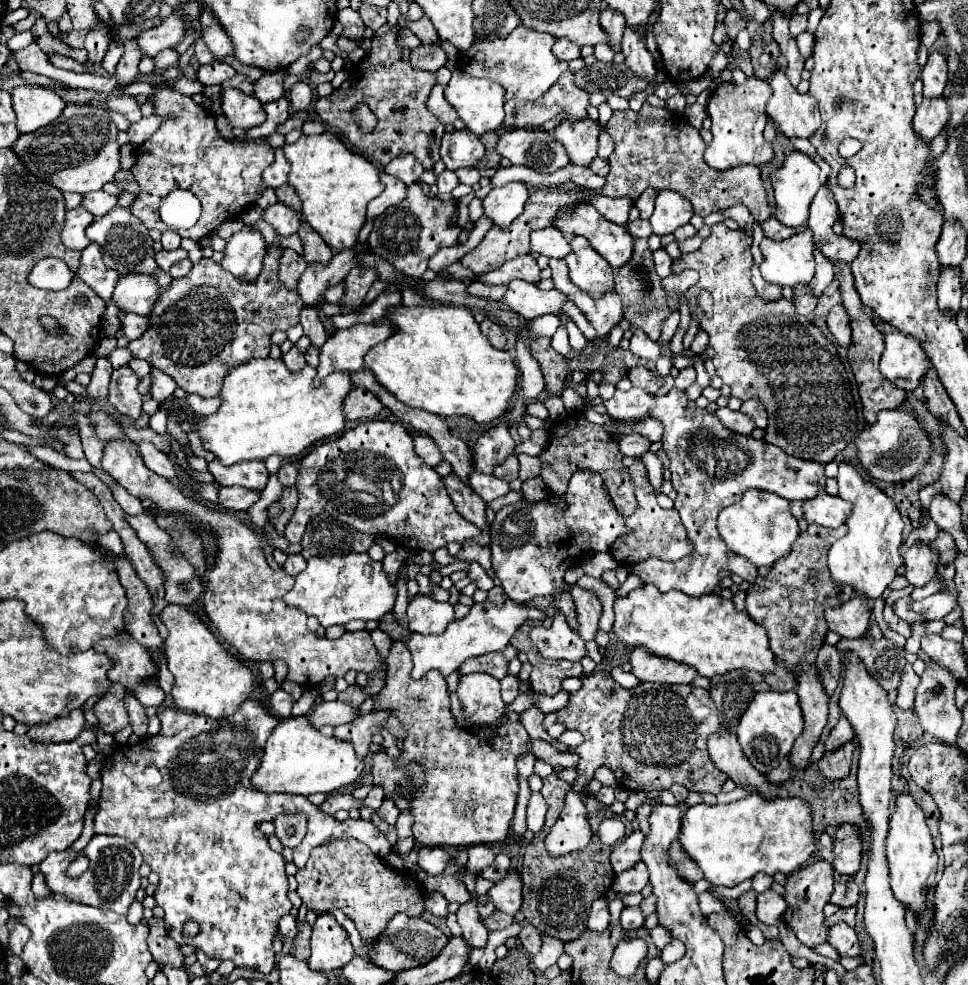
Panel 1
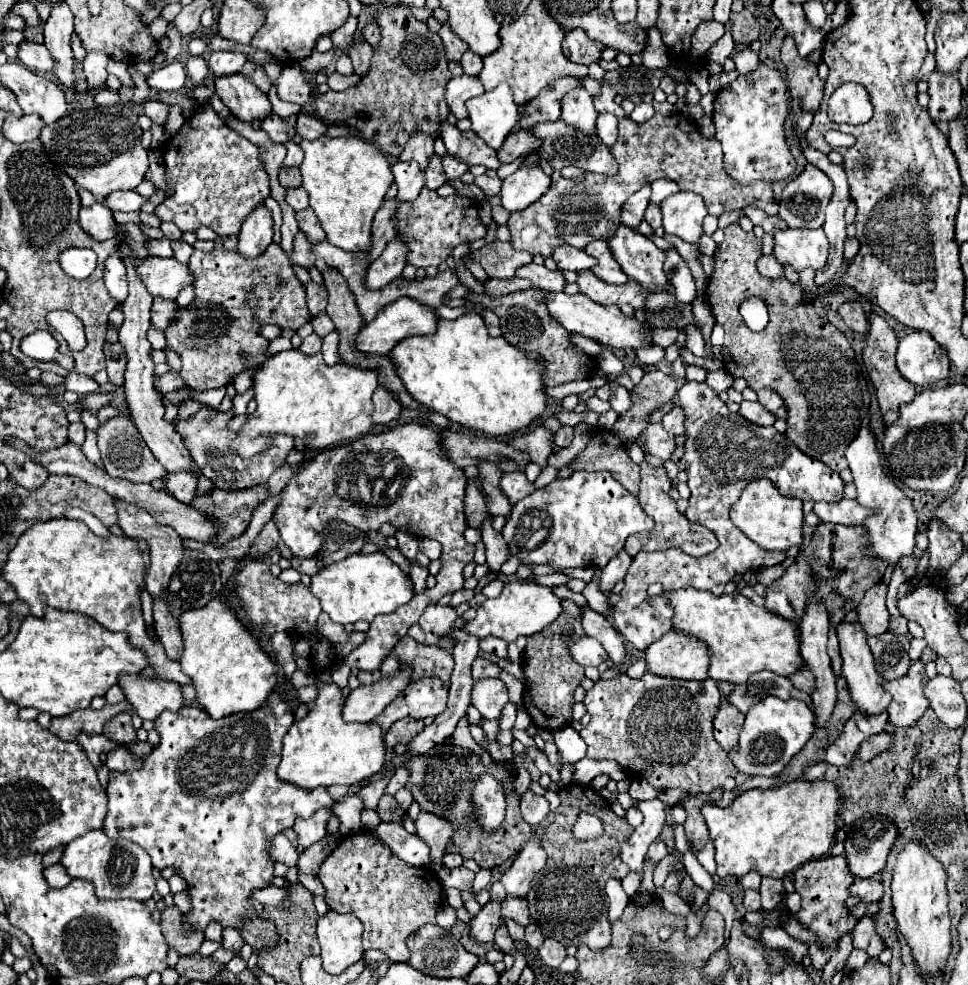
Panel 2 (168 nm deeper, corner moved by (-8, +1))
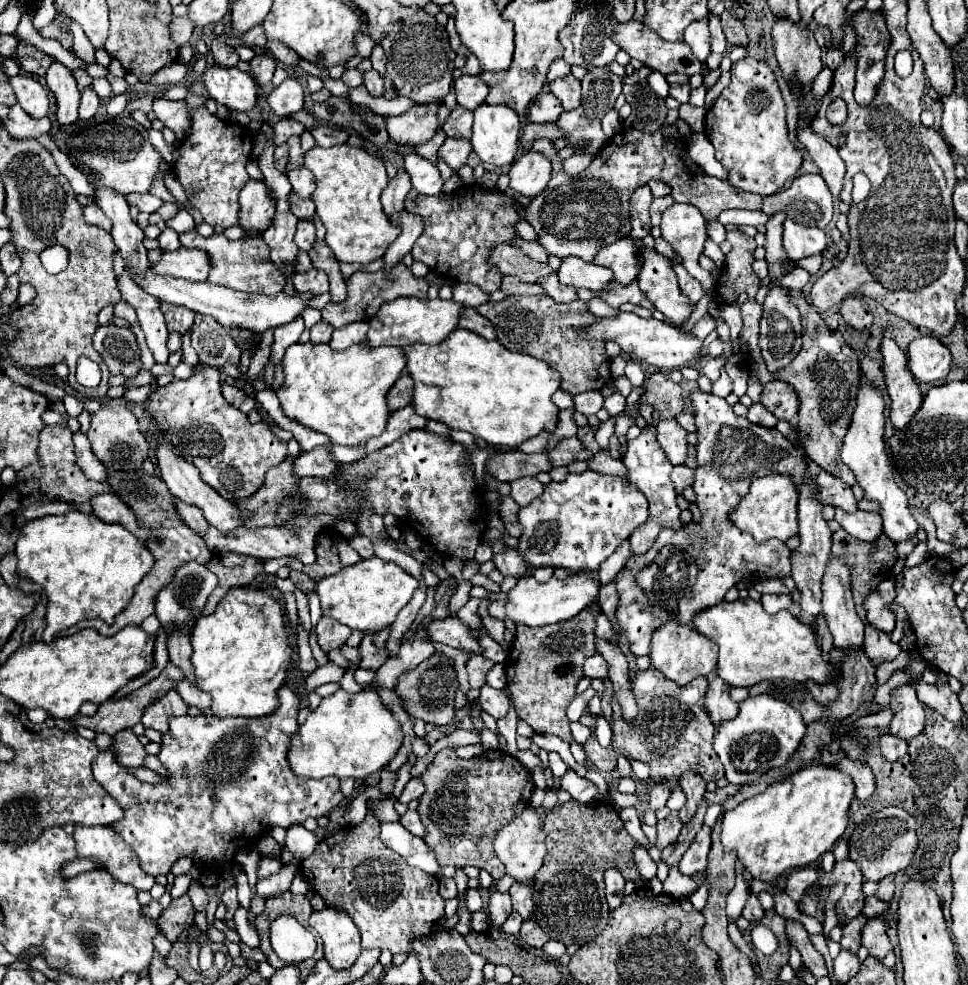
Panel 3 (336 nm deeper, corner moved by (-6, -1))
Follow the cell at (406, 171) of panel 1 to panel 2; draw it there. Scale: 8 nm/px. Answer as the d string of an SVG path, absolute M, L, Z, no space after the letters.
M416 133L416 137L408 139L408 145L404 147L400 161L416 161L424 171L432 157L434 157L434 141L424 133Z

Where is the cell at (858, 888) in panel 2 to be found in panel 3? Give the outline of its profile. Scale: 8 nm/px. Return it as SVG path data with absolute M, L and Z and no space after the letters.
M886 877L878 883L878 891L876 895L882 899L882 901L892 901L894 897L894 877Z

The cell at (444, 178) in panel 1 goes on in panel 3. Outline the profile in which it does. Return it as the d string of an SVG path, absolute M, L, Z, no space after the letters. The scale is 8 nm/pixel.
M446 137L444 145L440 147L440 155L444 157L444 161L450 165L450 169L458 169L460 165L466 163L468 155L470 155L472 147L468 139L462 137Z

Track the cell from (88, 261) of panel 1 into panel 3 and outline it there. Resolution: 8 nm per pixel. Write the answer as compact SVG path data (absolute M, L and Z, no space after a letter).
M126 271L122 275L122 279L118 281L118 289L120 289L122 299L126 299L136 309L138 319L140 319L140 327L146 333L146 341L154 353L156 363L166 365L168 355L170 355L170 349L166 345L168 343L168 329L166 329L166 321L160 311L158 299L154 299L152 295L146 295L146 291L142 291L138 285L134 285L128 279Z

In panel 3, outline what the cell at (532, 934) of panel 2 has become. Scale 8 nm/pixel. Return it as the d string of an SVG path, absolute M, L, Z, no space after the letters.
M528 919L522 923L522 929L520 929L520 937L530 945L530 947L536 947L540 949L550 937L540 929L540 925L534 921L534 919Z

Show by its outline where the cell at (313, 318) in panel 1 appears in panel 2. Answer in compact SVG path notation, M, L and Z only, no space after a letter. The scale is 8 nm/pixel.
M308 283L306 285L306 299L308 299L308 309L310 309L312 317L316 317L316 315L326 311L326 305L328 305L326 287L320 287L316 283Z

